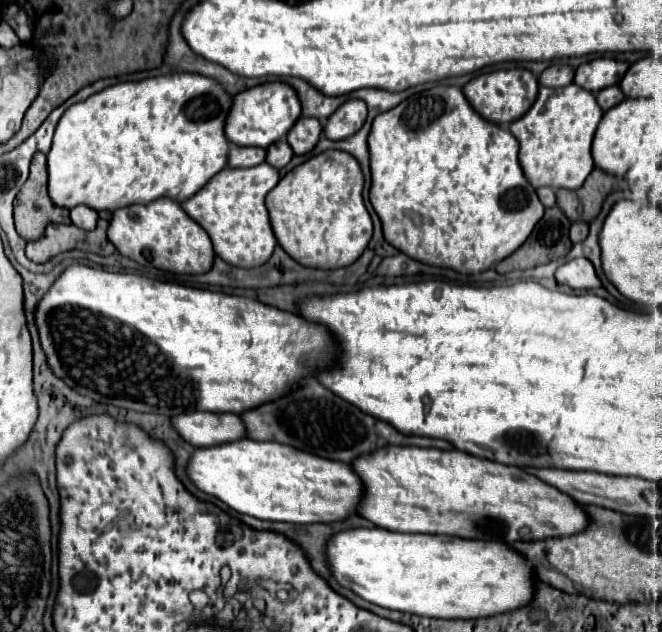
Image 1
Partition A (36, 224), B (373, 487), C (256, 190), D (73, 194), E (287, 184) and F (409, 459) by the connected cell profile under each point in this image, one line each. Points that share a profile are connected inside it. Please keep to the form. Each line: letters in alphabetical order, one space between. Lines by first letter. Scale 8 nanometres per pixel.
A
B F
C
D
E

